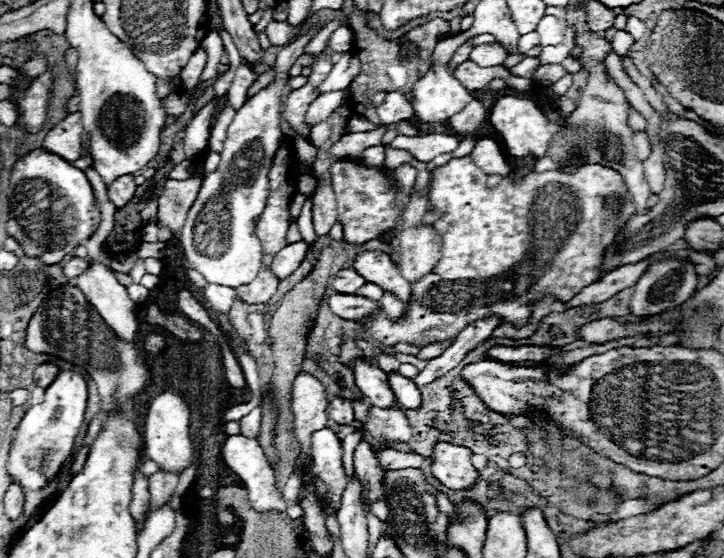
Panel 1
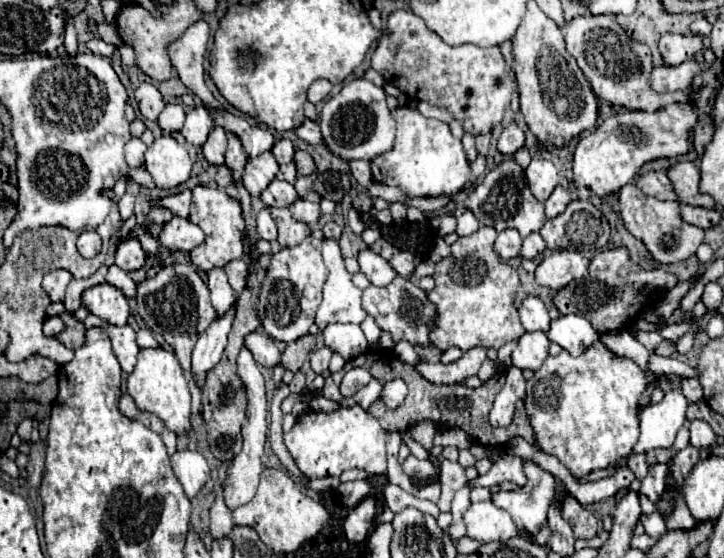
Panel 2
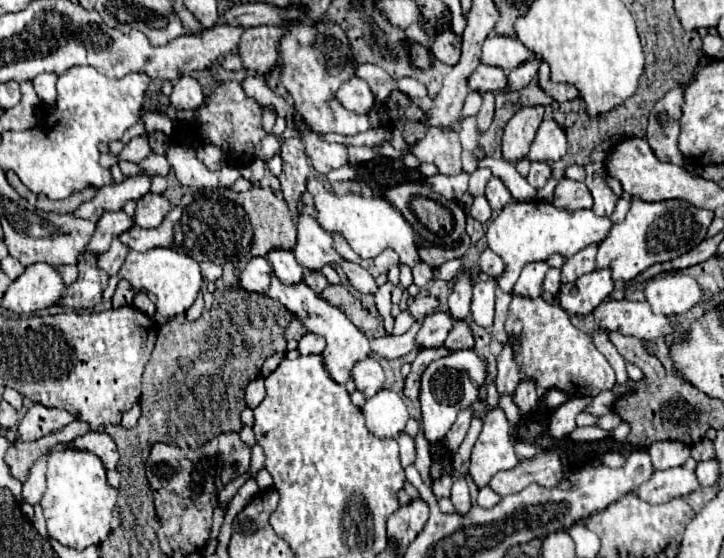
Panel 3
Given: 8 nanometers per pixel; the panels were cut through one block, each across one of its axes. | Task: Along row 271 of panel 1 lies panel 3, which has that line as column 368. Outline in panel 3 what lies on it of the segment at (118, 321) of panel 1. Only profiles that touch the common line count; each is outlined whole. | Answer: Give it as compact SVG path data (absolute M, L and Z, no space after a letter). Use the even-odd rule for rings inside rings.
M350 78L346 80L338 92L336 92L336 100L350 112L356 114L368 114L370 108L374 106L374 94L368 88L368 84L360 78Z

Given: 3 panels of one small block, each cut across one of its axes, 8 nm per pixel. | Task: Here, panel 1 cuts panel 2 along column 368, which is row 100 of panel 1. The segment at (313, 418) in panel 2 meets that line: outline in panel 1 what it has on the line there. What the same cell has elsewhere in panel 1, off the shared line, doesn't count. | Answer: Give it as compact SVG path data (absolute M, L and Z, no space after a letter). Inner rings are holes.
M432 66L414 86L412 108L420 124L432 124L446 122L470 100L474 100L472 92L466 90L446 66Z

